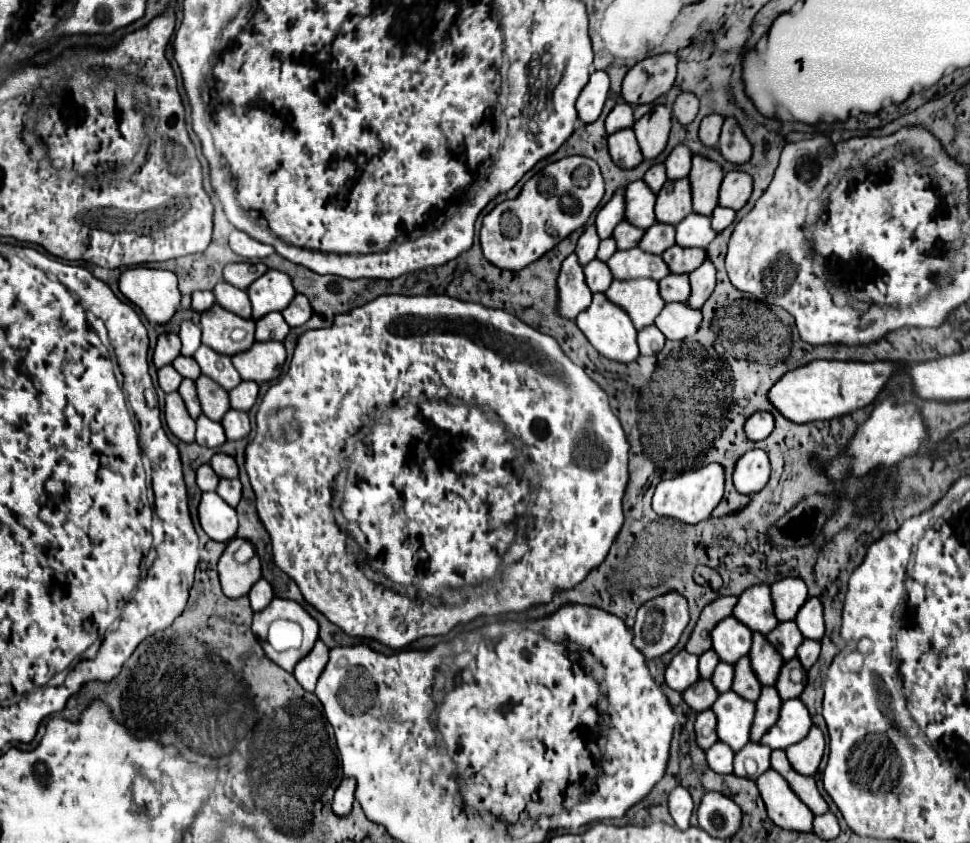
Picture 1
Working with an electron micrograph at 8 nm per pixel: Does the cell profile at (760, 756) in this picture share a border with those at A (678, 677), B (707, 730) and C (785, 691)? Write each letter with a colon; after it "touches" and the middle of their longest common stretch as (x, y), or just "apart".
A: apart
B: apart
C: apart

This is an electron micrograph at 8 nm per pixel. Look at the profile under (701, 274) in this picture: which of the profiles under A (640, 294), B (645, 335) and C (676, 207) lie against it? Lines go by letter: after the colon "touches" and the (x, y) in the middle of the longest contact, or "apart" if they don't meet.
A: apart
B: apart
C: apart

